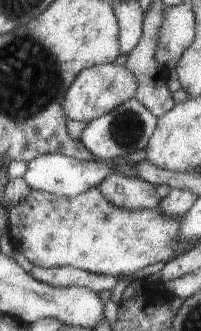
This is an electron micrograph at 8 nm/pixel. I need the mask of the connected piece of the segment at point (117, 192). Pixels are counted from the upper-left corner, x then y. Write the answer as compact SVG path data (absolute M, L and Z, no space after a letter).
M117 173L108 175L97 187L108 201L129 212L160 207L160 200L172 190L169 186L155 186L148 181Z

